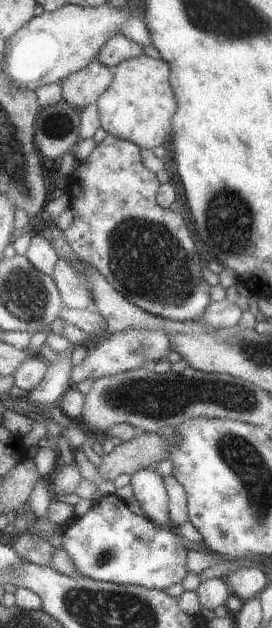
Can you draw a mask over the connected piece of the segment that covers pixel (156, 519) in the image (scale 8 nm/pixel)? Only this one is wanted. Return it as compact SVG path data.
M152 467L141 468L130 476L128 485L131 487L133 498L137 500L139 510L144 513L146 520L161 526L170 525L162 477Z

